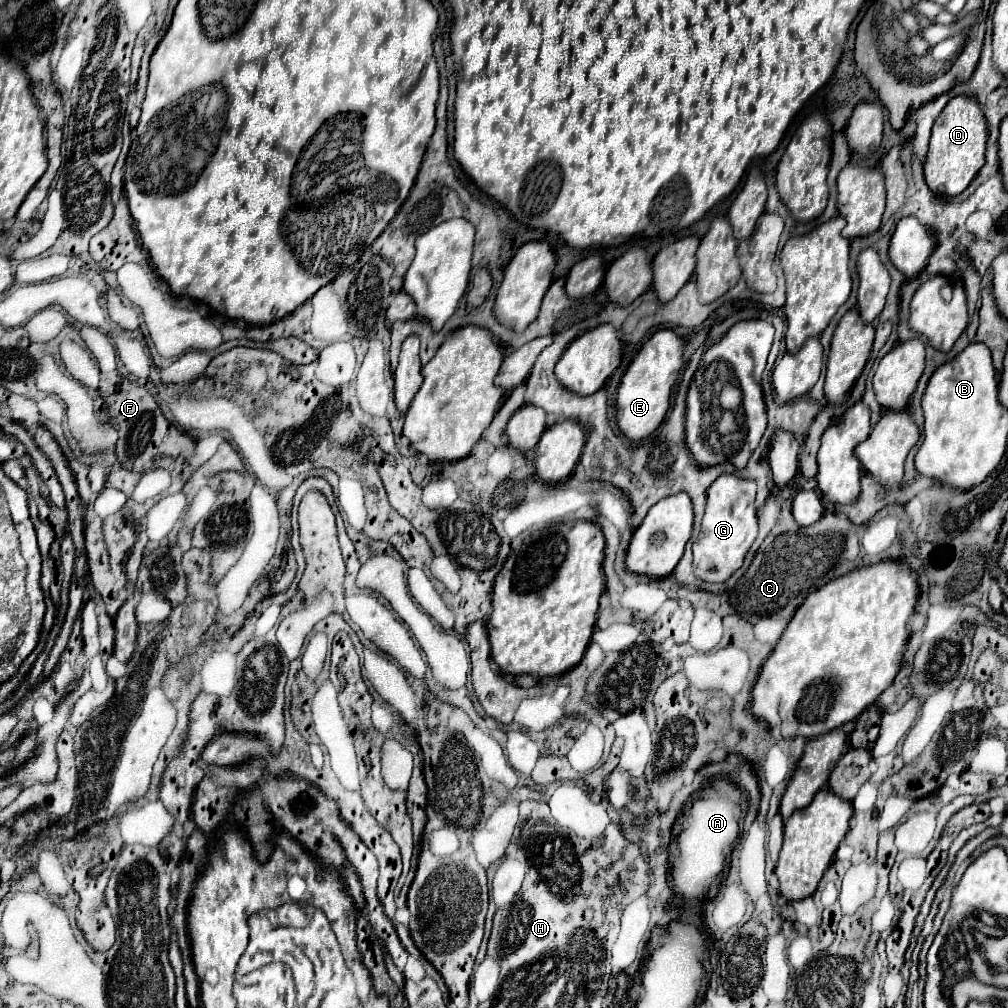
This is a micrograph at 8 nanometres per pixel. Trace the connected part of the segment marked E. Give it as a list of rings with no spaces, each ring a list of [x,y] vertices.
[[[660,329],[648,339],[648,343],[644,343],[644,347],[640,349],[640,353],[634,357],[628,371],[624,373],[616,395],[616,409],[618,409],[616,421],[620,431],[630,441],[642,441],[650,437],[664,421],[666,411],[670,407],[672,385],[678,377],[678,371],[682,369],[682,349],[684,349],[684,341],[676,337],[674,331]]]

